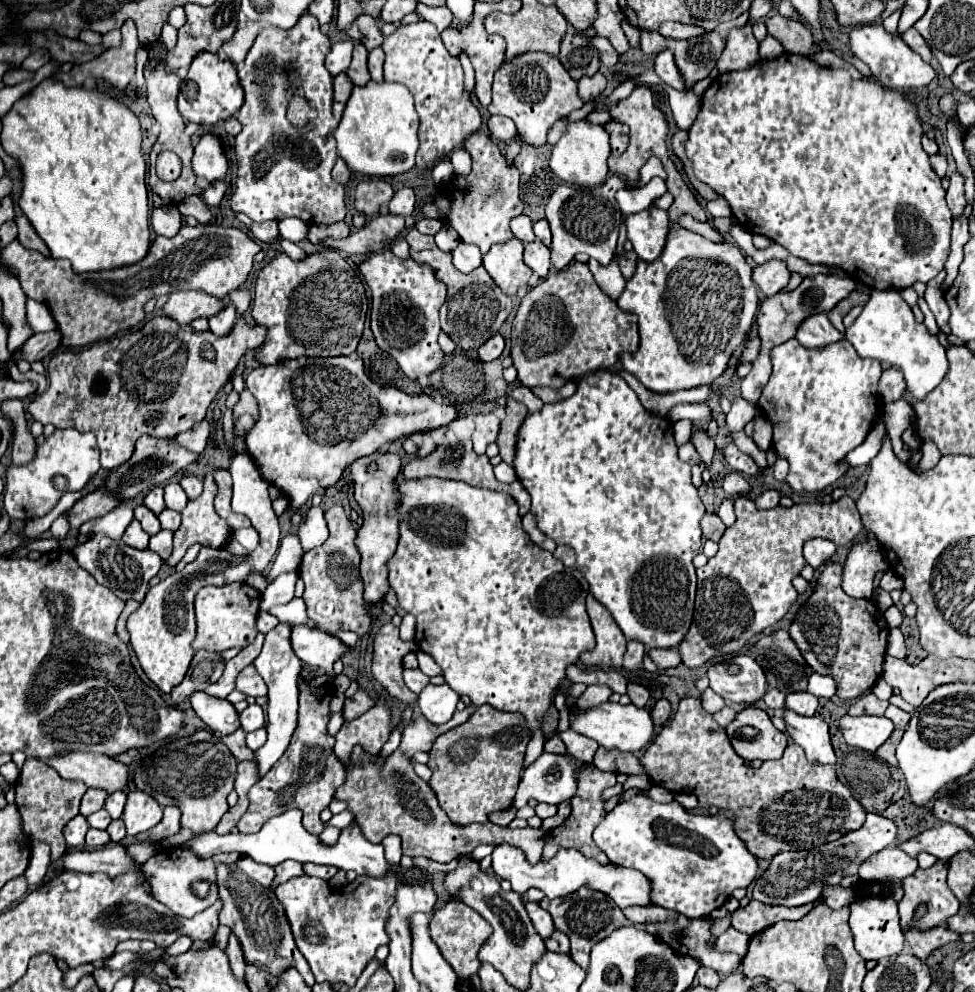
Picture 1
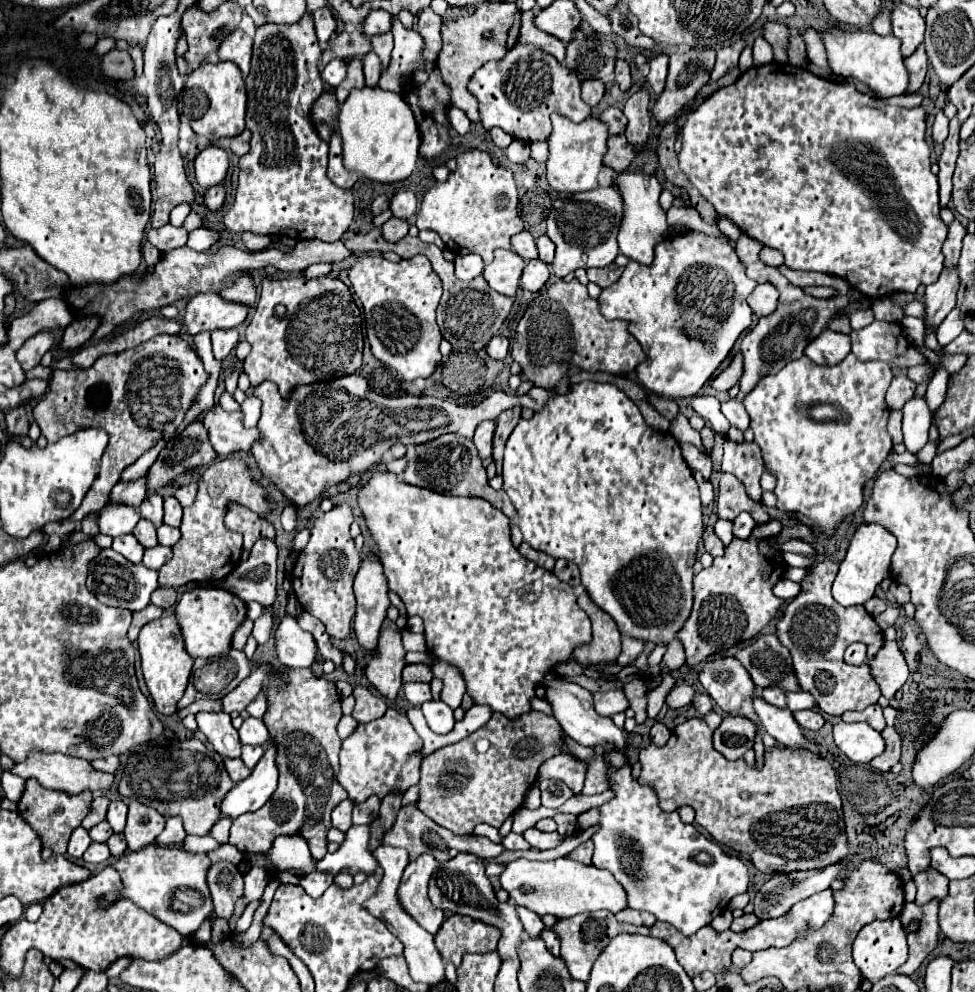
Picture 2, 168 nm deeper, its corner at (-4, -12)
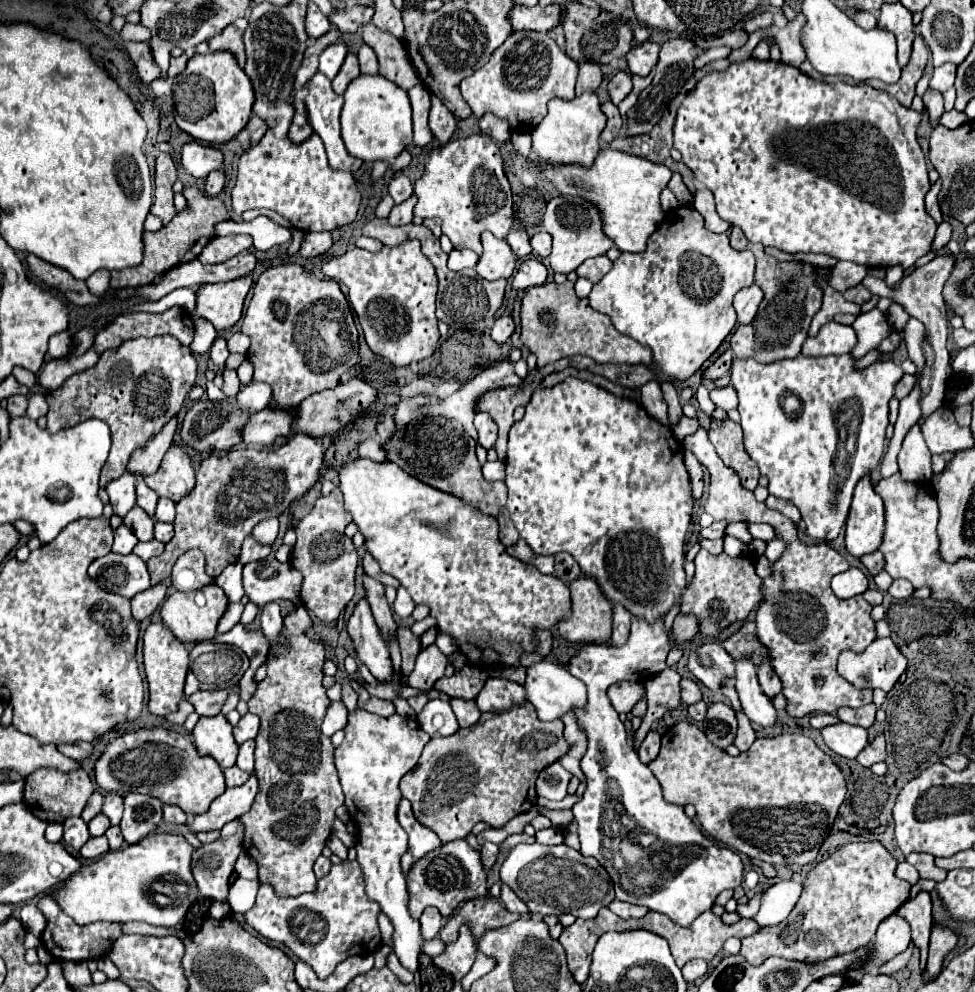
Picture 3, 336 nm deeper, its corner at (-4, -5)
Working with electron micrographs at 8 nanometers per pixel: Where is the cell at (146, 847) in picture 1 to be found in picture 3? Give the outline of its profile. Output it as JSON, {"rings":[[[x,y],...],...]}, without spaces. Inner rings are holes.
{"rings":[[[43,894],[39,898],[39,910],[45,914],[46,926],[41,934],[41,940],[43,940],[44,946],[48,949],[51,955],[57,960],[73,960],[73,962],[83,962],[83,960],[101,960],[105,958],[111,948],[113,948],[113,942],[123,934],[121,930],[121,922],[119,924],[109,924],[109,922],[91,922],[91,924],[85,924],[85,926],[79,926],[75,924],[75,920],[71,916],[67,916],[57,900],[51,896],[51,894]]]}

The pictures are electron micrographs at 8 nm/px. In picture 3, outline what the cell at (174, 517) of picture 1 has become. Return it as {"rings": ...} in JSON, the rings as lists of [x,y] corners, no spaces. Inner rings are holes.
{"rings":[[[155,522],[155,538],[159,542],[169,542],[173,538],[173,524],[165,524],[165,522]]]}

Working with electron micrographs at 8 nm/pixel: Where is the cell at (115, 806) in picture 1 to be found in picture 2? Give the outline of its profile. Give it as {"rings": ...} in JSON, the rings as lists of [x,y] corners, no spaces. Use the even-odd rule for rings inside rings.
{"rings":[[[111,801],[107,821],[115,833],[121,833],[125,829],[125,819],[127,819],[127,805],[123,801]]]}

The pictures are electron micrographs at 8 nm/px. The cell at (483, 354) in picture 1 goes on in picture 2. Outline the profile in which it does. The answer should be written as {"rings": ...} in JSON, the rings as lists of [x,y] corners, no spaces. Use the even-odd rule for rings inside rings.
{"rings":[[[493,337],[489,343],[487,343],[487,353],[493,357],[493,359],[505,359],[509,351],[509,341],[505,337]]]}

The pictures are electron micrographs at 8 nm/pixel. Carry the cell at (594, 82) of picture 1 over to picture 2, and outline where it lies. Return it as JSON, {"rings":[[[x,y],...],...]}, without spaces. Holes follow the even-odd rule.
{"rings":[[[587,79],[581,83],[581,99],[589,107],[595,107],[601,101],[603,93],[605,93],[605,83],[601,79]]]}

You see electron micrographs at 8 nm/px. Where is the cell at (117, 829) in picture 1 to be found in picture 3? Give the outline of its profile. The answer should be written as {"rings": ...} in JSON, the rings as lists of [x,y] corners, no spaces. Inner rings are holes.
{"rings":[[[111,826],[107,832],[105,832],[105,836],[109,838],[109,844],[111,844],[111,850],[117,850],[117,848],[121,848],[123,846],[123,834],[121,834],[121,830],[119,830],[119,826]]]}

